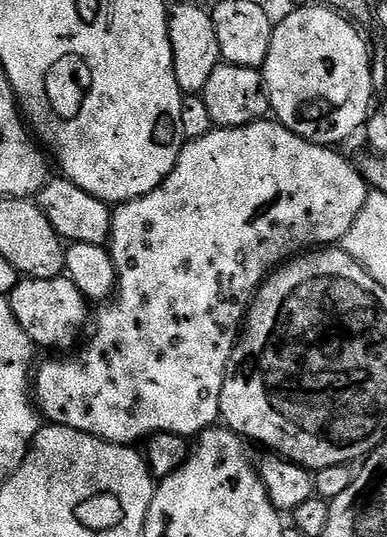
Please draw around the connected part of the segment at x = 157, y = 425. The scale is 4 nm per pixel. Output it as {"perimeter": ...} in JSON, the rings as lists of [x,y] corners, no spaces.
{"perimeter":[[[278,121],[268,122],[251,123],[245,127],[221,127],[206,133],[206,137],[185,142],[181,146],[180,156],[174,169],[164,178],[162,185],[158,185],[158,189],[146,193],[140,199],[121,203],[113,210],[110,250],[116,266],[115,294],[118,299],[120,295],[120,303],[105,302],[101,306],[104,308],[97,315],[95,312],[96,335],[89,337],[88,347],[81,346],[67,357],[48,359],[41,367],[39,364],[35,368],[34,403],[39,414],[49,424],[78,429],[87,435],[104,439],[107,443],[136,445],[155,435],[157,431],[196,437],[220,419],[220,398],[224,379],[228,376],[228,362],[242,334],[242,324],[248,308],[251,307],[261,283],[277,267],[289,262],[293,257],[309,249],[324,249],[329,245],[339,244],[350,229],[350,225],[354,225],[366,197],[370,194],[370,188],[364,182],[359,166],[355,162],[351,163],[350,160],[343,159],[338,153],[339,150],[306,141],[301,135],[295,135],[289,127],[282,126]]]}

